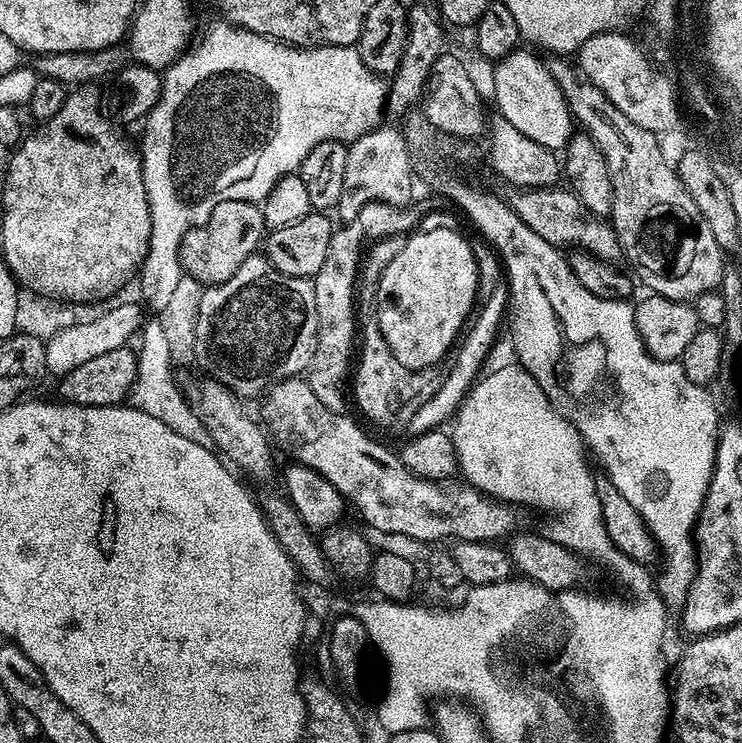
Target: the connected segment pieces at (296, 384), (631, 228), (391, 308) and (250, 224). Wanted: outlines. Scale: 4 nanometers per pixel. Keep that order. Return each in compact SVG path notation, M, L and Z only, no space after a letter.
M307 379L281 380L279 384L274 384L268 389L266 399L268 401L264 404L264 412L268 415L267 427L275 443L280 443L292 455L291 459L295 463L310 466L310 470L318 470L318 474L322 474L322 478L326 478L330 486L334 486L344 495L345 501L351 507L353 504L360 511L361 518L370 527L377 528L380 532L389 532L392 536L409 536L412 540L448 540L447 542L500 542L500 539L503 541L511 537L521 527L521 513L515 507L505 504L503 500L496 500L464 482L440 483L416 476L401 462L393 449L391 452L386 445L371 440L348 414L326 410L326 406L322 406L322 402L314 398L314 390L310 390Z
M560 54L553 55L551 59L547 61L548 69L554 82L558 82L558 90L562 90L564 101L572 111L573 121L591 136L598 150L602 150L606 158L611 189L614 190L610 223L619 238L625 259L628 258L635 270L635 277L638 280L640 278L651 293L676 301L694 302L702 293L717 291L723 280L723 268L726 263L724 253L716 243L706 218L702 217L698 206L682 186L673 163L664 157L664 152L656 141L659 140L657 133L647 132L641 126L630 122L630 119L606 98L602 90L581 75L580 69L571 59Z
M452 226L429 232L417 231L401 243L393 256L387 257L376 284L376 317L382 338L386 338L386 346L390 346L394 358L398 358L402 366L415 369L430 367L454 348L465 327L464 319L469 315L468 320L474 312L472 303L476 300L476 283L480 280L476 263L478 257L473 252L473 245L468 240L464 241Z
M231 200L230 202L218 202L214 206L212 216L202 226L191 228L180 247L180 267L184 269L189 277L201 280L201 285L211 286L226 282L246 262L248 256L253 255L261 247L265 239L266 229L264 226L264 209L259 203L251 200Z

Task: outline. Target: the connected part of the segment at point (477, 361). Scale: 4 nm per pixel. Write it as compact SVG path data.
M500 280L490 292L484 306L477 311L475 318L473 319L473 326L467 329L461 344L459 345L457 360L450 372L446 382L440 388L440 391L436 393L421 410L414 415L412 423L408 425L407 431L411 435L420 435L422 433L433 431L438 427L441 427L447 419L448 421L459 411L459 407L463 404L465 397L472 390L473 386L481 370L483 369L484 360L486 354L489 353L490 346L496 341L496 337L500 334L500 324L502 318L506 316L508 307L510 304L510 293L507 283Z

